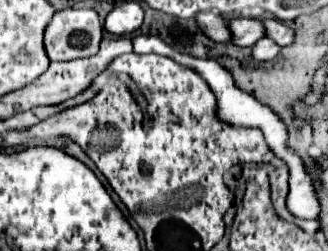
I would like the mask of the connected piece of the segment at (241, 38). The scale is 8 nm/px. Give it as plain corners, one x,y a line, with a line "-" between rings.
232,18
232,20
226,20
226,26
232,34
232,44
236,44
236,46
252,46
258,38
262,38
260,20

